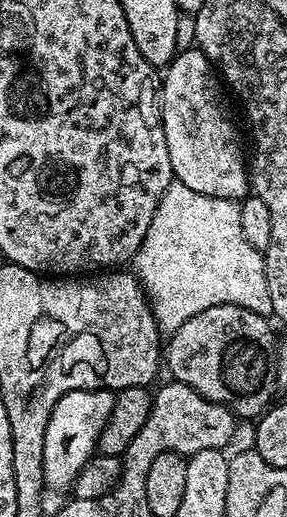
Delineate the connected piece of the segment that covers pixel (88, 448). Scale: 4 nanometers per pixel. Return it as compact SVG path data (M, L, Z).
M79 390L62 396L62 400L54 404L54 412L50 412L50 420L46 424L46 444L42 444L42 472L44 485L49 491L67 491L78 476L78 472L82 472L84 465L97 453L100 436L114 408L115 399L116 394L111 390Z

